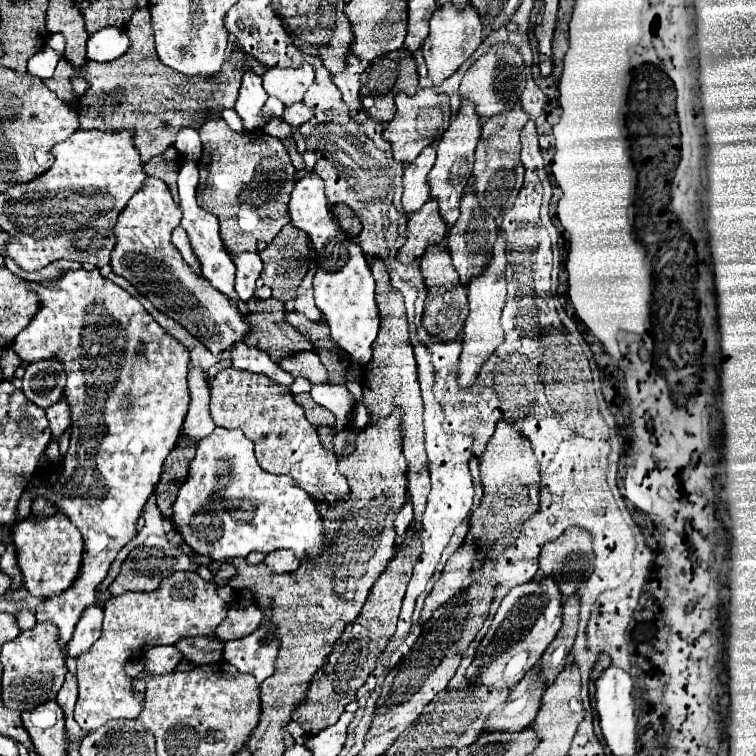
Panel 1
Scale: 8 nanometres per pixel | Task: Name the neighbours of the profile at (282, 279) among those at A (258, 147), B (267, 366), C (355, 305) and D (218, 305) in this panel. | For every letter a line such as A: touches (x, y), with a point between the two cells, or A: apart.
A: touches (278, 232)
B: apart
C: touches (304, 231)
D: apart

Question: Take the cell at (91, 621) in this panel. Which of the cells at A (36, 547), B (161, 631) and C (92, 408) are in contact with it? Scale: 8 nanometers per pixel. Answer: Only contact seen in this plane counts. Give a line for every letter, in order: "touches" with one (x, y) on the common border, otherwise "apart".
A: apart
B: touches (97, 639)
C: touches (76, 624)

